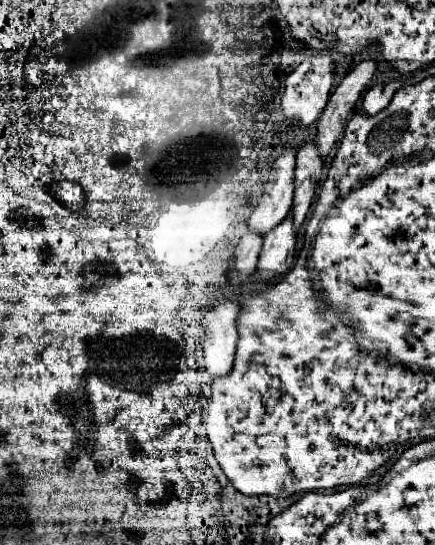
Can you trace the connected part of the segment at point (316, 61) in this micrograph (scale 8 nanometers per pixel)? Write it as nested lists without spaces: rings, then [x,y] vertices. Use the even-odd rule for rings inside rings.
[[[316,52],[312,54],[308,60],[304,60],[302,64],[298,64],[294,68],[294,72],[288,74],[286,78],[286,90],[282,94],[282,112],[290,122],[298,122],[302,126],[310,126],[312,122],[318,120],[320,112],[324,110],[328,96],[330,96],[330,88],[334,84],[334,64],[330,60],[330,52]]]

